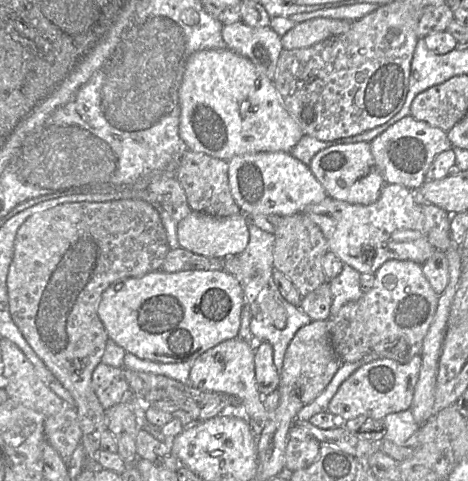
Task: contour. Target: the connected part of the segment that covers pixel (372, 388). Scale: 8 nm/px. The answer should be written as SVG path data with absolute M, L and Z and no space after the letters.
M415 355L407 363L399 363L388 358L379 358L363 365L353 372L332 397L328 411L341 421L358 416L383 420L390 413L411 408L415 385L422 365L420 355Z

